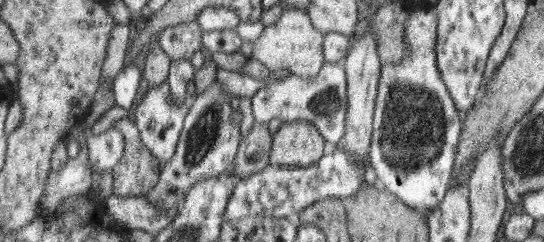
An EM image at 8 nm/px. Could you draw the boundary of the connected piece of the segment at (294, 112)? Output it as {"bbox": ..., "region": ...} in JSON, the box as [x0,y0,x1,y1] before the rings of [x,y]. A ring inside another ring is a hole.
{"bbox":[251,62,348,154],"region":[[[326,62],[315,77],[297,77],[283,74],[272,84],[259,88],[251,97],[252,114],[256,123],[266,125],[274,118],[284,121],[306,120],[314,123],[326,138],[329,154],[334,146],[342,142],[348,114],[348,82],[344,66]]]}

